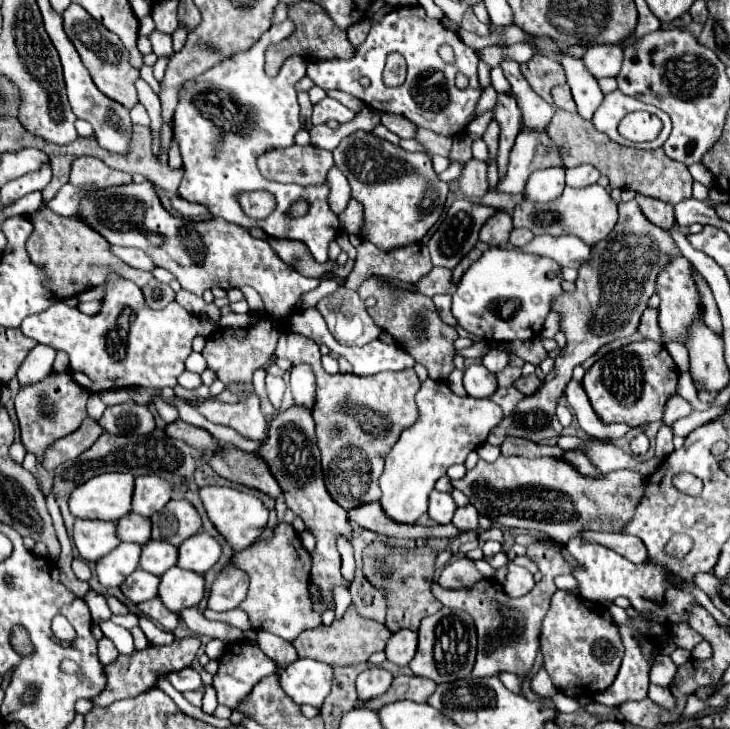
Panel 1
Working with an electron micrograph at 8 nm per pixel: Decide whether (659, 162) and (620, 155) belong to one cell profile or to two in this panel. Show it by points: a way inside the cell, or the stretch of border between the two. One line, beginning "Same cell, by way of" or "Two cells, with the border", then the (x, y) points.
Same cell, by way of (640, 163)

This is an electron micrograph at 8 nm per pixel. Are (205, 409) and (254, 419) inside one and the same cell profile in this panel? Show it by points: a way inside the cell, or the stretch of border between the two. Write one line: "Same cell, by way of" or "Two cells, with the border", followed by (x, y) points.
Same cell, by way of (231, 410)

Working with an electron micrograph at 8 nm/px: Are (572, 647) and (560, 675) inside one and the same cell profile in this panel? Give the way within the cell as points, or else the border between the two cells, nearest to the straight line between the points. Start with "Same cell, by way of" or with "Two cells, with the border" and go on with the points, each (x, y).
Same cell, by way of (567, 661)

